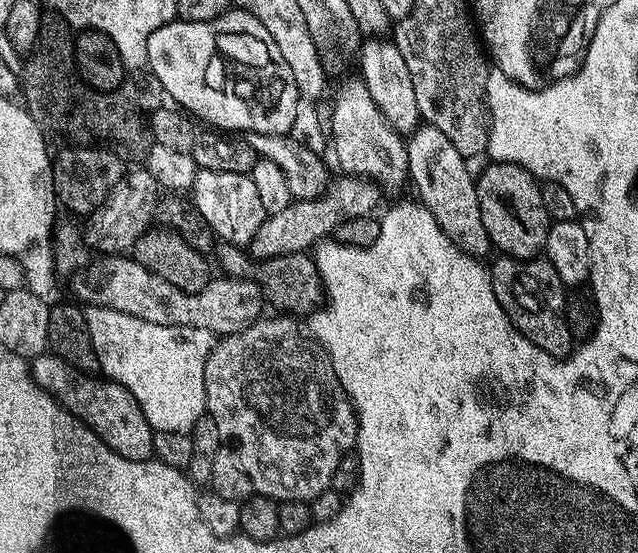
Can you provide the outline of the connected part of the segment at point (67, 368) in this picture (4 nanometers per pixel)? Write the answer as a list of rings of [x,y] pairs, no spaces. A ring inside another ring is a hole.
[[[53,353],[38,355],[29,360],[30,376],[49,395],[53,396],[75,420],[86,422],[118,456],[130,461],[151,459],[154,454],[154,432],[138,401],[120,383],[79,371]]]

